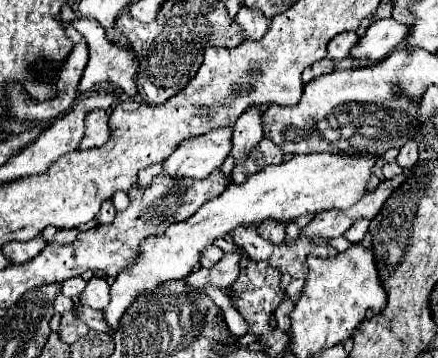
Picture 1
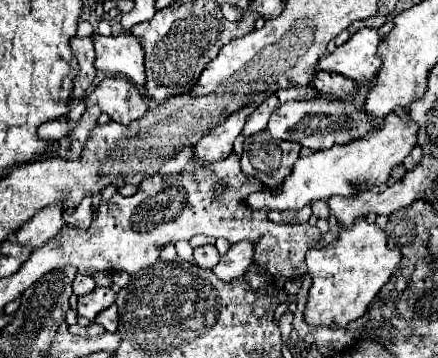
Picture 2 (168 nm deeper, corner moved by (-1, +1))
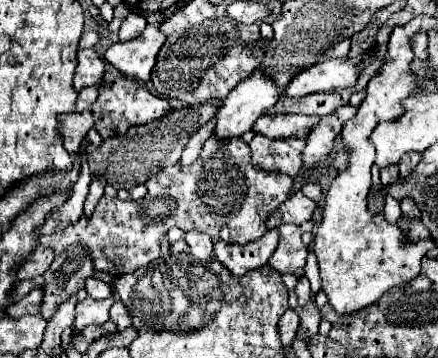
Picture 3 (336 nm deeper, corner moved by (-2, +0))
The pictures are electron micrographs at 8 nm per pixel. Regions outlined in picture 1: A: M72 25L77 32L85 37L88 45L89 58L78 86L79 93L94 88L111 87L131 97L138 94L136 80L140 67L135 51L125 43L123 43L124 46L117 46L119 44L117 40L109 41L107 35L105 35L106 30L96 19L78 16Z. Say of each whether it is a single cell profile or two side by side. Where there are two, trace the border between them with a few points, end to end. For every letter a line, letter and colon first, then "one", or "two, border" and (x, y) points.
A: one

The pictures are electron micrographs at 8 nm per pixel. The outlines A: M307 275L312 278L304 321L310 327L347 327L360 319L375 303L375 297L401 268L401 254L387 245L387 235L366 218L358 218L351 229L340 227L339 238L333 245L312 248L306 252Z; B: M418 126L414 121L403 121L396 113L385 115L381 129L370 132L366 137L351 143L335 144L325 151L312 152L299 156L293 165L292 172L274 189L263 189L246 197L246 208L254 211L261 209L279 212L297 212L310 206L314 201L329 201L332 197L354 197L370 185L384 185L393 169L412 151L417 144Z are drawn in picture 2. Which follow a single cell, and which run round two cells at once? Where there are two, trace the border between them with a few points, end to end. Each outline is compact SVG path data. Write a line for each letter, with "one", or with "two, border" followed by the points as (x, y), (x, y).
A: one
B: one

